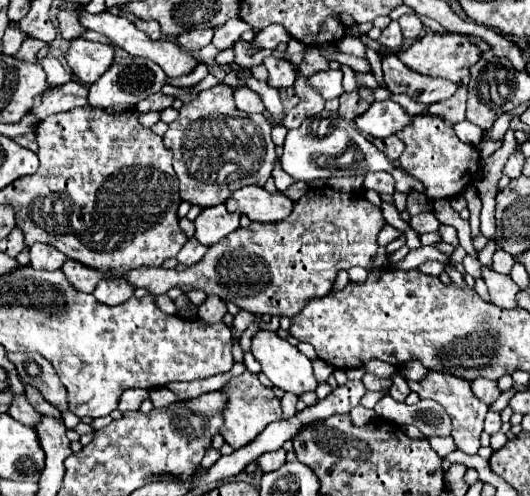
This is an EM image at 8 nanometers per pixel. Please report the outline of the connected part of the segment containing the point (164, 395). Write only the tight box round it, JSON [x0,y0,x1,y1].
[149,388,181,408]

